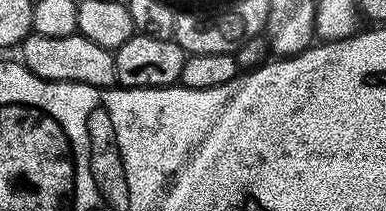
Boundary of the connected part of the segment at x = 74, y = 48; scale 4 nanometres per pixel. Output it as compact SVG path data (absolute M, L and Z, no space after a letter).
M31 32L18 44L17 51L21 65L47 82L80 82L108 88L116 85L114 53L101 48L101 44L93 44L93 40L84 34L76 32L69 36L41 36Z

